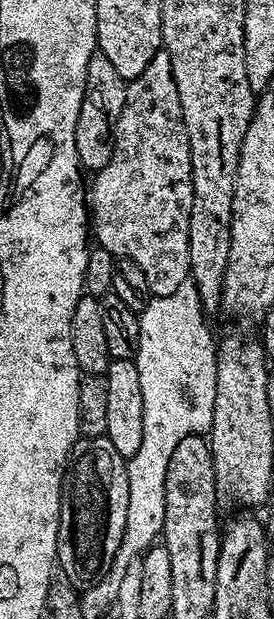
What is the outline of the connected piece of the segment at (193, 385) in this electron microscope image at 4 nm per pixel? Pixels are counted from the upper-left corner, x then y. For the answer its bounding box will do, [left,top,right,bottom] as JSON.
[111,281,217,579]

